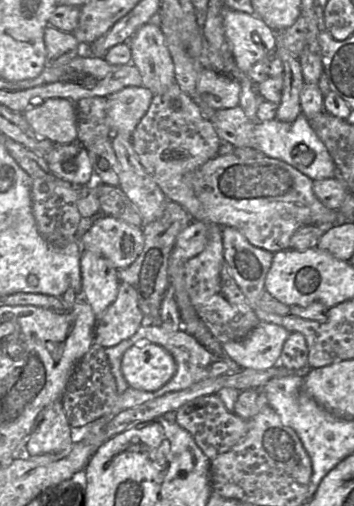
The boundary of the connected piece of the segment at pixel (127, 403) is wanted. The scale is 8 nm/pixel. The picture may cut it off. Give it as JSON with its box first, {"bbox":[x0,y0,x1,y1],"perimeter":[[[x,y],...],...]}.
{"bbox":[61,343,159,428],"perimeter":[[[93,343],[75,366],[61,396],[61,401],[70,427],[76,428],[91,423],[102,416],[115,416],[126,409],[153,400],[153,397],[158,394],[159,389],[156,391],[142,391],[131,387],[119,394],[105,348]]]}

